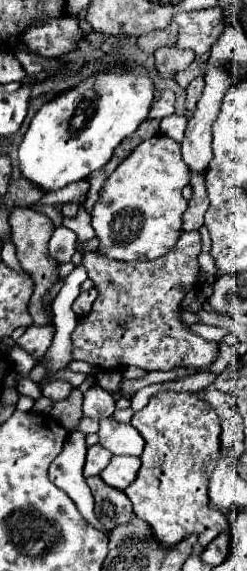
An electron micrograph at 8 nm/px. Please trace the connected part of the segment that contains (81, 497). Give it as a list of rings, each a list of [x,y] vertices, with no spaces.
[[[71,432],[63,452],[55,462],[51,462],[49,468],[49,478],[53,484],[57,484],[61,490],[69,494],[69,498],[77,504],[81,516],[97,530],[105,532],[107,536],[111,530],[103,528],[103,524],[95,516],[95,500],[93,494],[85,482],[83,476],[83,464],[85,464],[85,454],[87,454],[87,444],[85,444],[85,434],[83,432]]]

